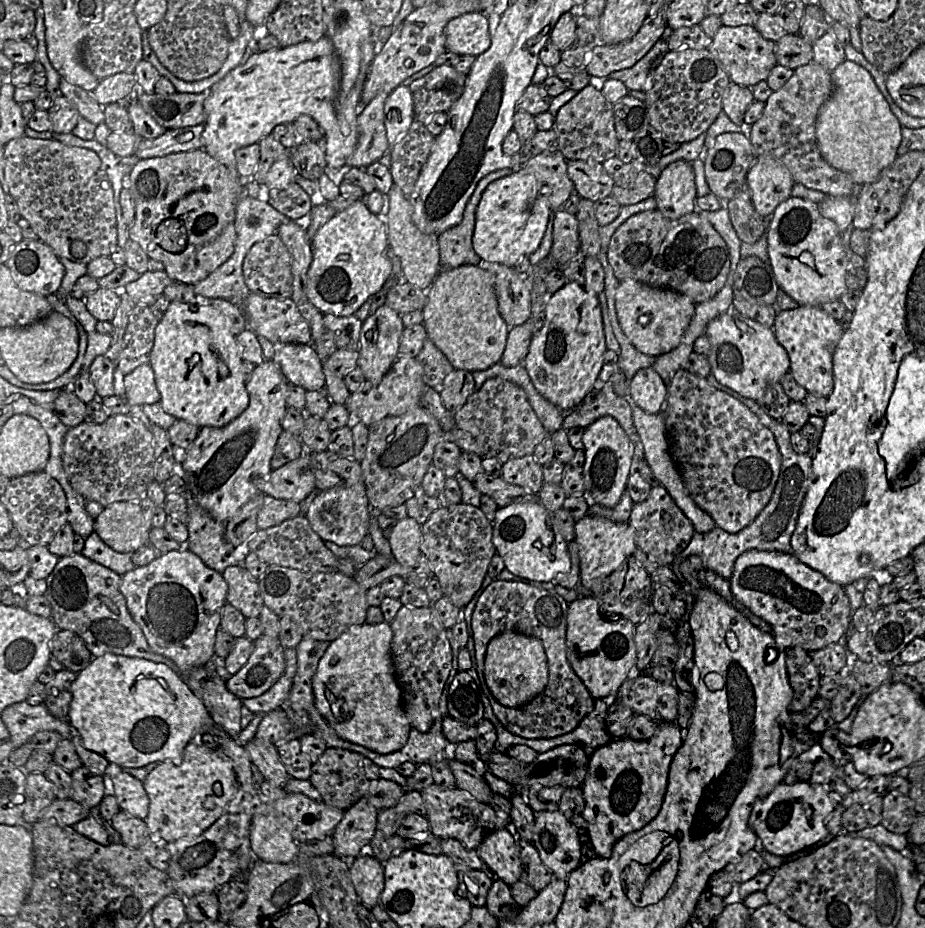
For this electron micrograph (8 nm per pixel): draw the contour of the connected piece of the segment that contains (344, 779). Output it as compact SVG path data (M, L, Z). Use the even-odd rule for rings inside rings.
M328 747L312 765L309 780L319 791L322 802L346 811L365 796L371 783L379 778L379 766L364 755L347 749Z

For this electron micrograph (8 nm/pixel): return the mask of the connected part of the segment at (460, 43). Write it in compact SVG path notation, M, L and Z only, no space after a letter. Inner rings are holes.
M482 12L462 14L445 27L445 48L458 55L479 56L490 46L488 16Z

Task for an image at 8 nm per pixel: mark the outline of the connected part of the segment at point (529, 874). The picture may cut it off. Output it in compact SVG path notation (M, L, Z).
M518 838L518 849L521 863L520 880L537 892L541 891L553 879L552 871L545 866L532 842Z

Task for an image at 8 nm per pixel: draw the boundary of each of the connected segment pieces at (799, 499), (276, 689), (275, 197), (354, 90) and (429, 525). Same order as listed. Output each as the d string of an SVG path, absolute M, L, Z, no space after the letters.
M712 372L706 379L713 387L736 398L755 414L760 422L773 433L781 454L780 474L772 497L750 525L736 534L727 533L719 527L715 527L711 532L707 533L695 532L687 548L677 557L677 560L684 560L690 555L698 555L703 560L705 570L713 571L722 578L730 580L736 559L746 551L791 552L791 537L796 528L799 513L809 488L813 457L809 453L799 454L795 452L790 441L791 432L786 425L782 420L769 416L758 402L720 384Z
M285 648L284 658L286 668L278 681L262 695L242 700L242 704L253 714L268 713L281 707L287 701L297 671L296 648Z
M295 181L282 190L269 189L268 202L292 221L306 216L313 207L311 196Z
M326 35L314 42L304 41L286 48L248 54L241 64L208 91L204 102L204 150L224 165L232 176L239 176L236 150L257 143L272 133L275 126L294 123L298 116L306 114L324 130L327 169L330 172L343 171L358 140L361 94L375 57L373 35L362 43L361 52L359 75L347 92L341 89L341 62Z
M459 503L440 506L422 524L420 551L430 562L444 595L463 609L481 587L496 549L492 542L492 523L479 507Z

